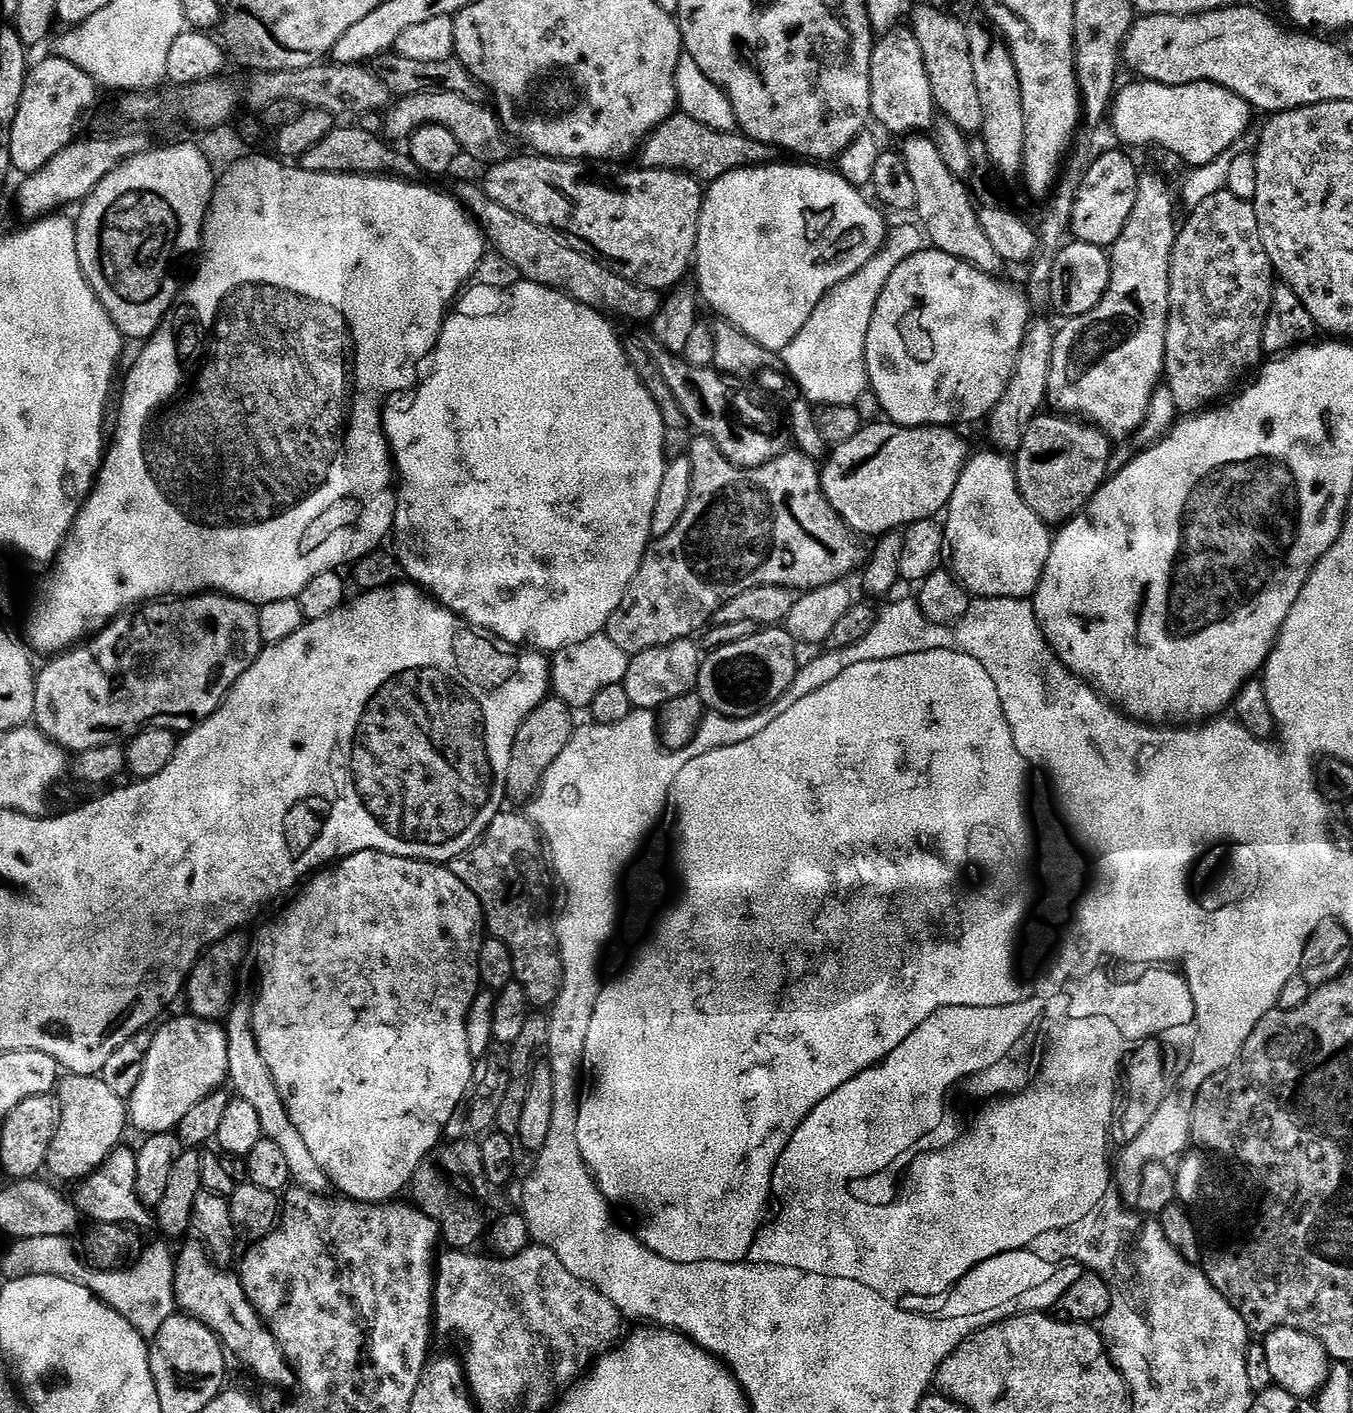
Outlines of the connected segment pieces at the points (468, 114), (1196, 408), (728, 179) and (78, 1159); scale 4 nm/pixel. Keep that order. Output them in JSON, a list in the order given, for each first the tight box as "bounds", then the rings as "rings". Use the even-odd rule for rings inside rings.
[{"bounds":[383,94,510,166],"rings":[[[410,94],[399,97],[387,109],[383,117],[383,131],[389,141],[404,142],[419,128],[424,128],[428,124],[446,126],[446,130],[450,130],[450,134],[458,138],[465,157],[473,156],[474,159],[481,160],[484,166],[491,166],[496,161],[505,159],[510,149],[508,149],[509,141],[506,139],[506,133],[500,127],[495,111],[488,109],[487,112],[486,109],[484,104],[475,104],[470,102],[470,98],[462,98],[462,94]]]},{"bounds":[1164,190,1278,414],"rings":[[[1223,190],[1191,209],[1190,215],[1188,225],[1177,231],[1172,251],[1164,359],[1166,387],[1180,414],[1200,414],[1209,406],[1231,397],[1249,379],[1248,371],[1261,367],[1266,356],[1264,327],[1278,283],[1270,254],[1266,254],[1266,246],[1258,230],[1258,214],[1253,201],[1243,200],[1233,192]]]},{"bounds":[694,162,886,354],"rings":[[[808,162],[780,163],[762,164],[758,168],[739,168],[730,174],[722,174],[722,178],[711,181],[707,185],[694,257],[694,276],[696,272],[694,284],[702,297],[703,303],[707,307],[709,304],[727,323],[732,324],[738,330],[742,330],[742,334],[754,338],[754,342],[758,342],[758,346],[766,346],[766,350],[777,354],[783,353],[784,348],[790,346],[790,342],[798,334],[798,330],[802,330],[802,326],[806,326],[810,314],[814,314],[818,302],[822,302],[822,298],[828,291],[834,286],[846,282],[846,278],[858,274],[858,270],[862,270],[862,266],[866,266],[866,262],[870,262],[870,258],[874,258],[874,254],[878,254],[878,250],[884,245],[886,235],[886,223],[884,224],[883,216],[885,213],[871,199],[868,201],[863,196],[865,193],[859,187],[848,182],[846,178],[840,175],[839,171],[827,172],[824,169],[827,167],[813,166]]]},{"bounds":[46,1075,130,1181],"rings":[[[65,1075],[58,1085],[58,1101],[57,1132],[50,1142],[46,1168],[60,1180],[75,1181],[96,1171],[115,1148],[121,1147],[130,1117],[126,1100],[114,1094],[99,1075]]]}]

